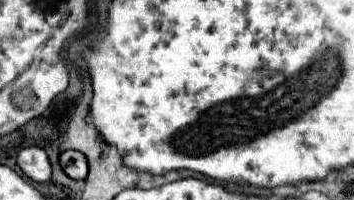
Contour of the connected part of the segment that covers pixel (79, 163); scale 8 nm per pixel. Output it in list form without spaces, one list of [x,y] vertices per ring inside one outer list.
[[[66,150],[60,154],[60,166],[62,170],[74,178],[74,180],[84,180],[86,174],[88,174],[88,164],[86,164],[86,158],[82,152],[76,152],[76,150]]]

